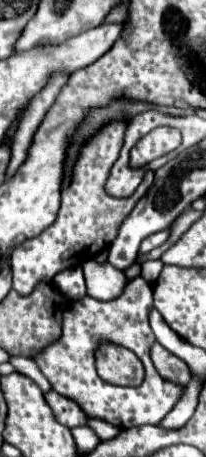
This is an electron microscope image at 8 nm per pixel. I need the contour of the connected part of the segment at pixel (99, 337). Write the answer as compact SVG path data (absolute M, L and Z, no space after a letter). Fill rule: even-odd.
M141 276L129 280L123 294L111 302L99 302L89 296L75 300L63 312L61 338L35 356L37 366L47 376L53 390L77 402L89 418L105 420L123 430L145 424L159 424L171 412L171 408L183 394L183 388L177 384L163 382L163 378L159 378L149 358L149 348L155 344L155 336L147 320L151 306L153 306L153 292L151 286ZM103 342L129 348L131 352L137 354L137 358L145 366L145 380L141 386L123 388L123 386L107 384L105 380L99 378L95 370L95 350Z

